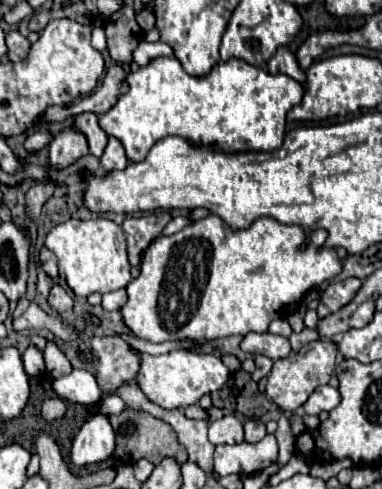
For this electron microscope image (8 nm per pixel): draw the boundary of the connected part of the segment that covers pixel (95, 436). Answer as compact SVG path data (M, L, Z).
M97 414L83 424L73 440L71 462L77 466L87 466L103 462L115 452L115 432L105 414Z

